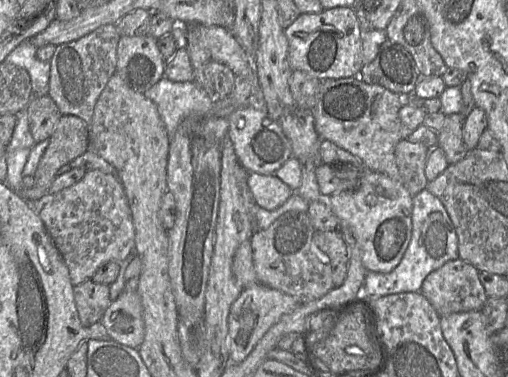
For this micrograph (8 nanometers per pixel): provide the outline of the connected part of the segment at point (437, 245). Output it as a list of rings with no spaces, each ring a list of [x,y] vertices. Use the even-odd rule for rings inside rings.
[[[426,188],[413,197],[412,235],[404,256],[389,273],[367,271],[362,292],[370,298],[421,291],[426,276],[447,261],[459,258],[458,237],[444,205]]]

